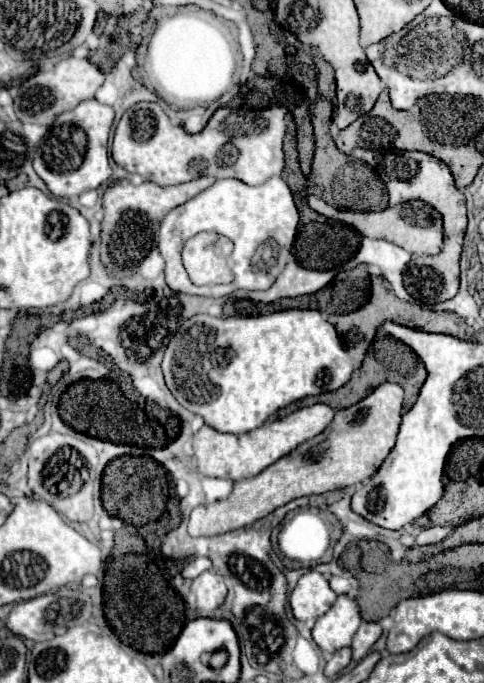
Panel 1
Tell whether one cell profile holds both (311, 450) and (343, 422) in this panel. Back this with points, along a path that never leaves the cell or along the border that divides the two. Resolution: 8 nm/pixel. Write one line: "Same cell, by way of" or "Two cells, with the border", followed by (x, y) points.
Same cell, by way of (324, 445)

